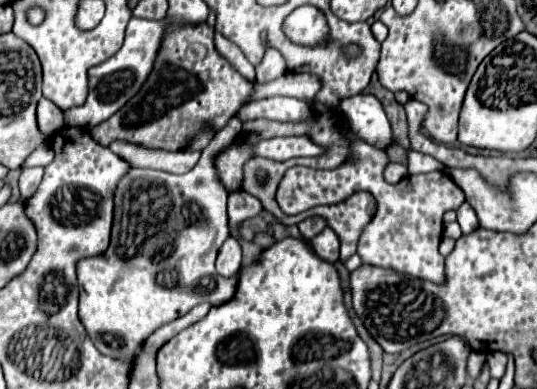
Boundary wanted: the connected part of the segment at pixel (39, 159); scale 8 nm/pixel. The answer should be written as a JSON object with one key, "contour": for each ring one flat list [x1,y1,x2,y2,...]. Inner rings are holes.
{"contour":[[36,147,36,151,32,151,32,155,28,155,28,159,22,163,22,167,24,169,26,167,36,167,36,165,46,167,52,157,54,157,54,153,52,153,50,147]]}

